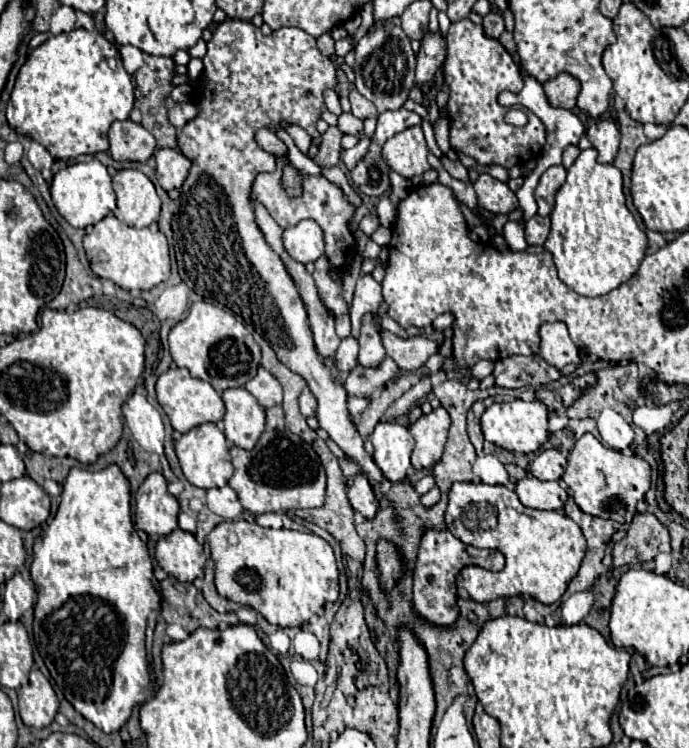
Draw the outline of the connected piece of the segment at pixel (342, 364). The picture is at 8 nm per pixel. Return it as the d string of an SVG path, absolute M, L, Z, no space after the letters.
M348 336L340 342L334 354L334 362L340 372L350 372L358 364L358 340L354 336Z

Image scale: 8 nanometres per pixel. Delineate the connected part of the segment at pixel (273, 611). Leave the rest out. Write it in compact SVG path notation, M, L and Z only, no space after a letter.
M226 520L208 534L220 596L250 606L276 626L302 626L328 600L338 600L338 568L326 540L310 532L262 528L256 522Z

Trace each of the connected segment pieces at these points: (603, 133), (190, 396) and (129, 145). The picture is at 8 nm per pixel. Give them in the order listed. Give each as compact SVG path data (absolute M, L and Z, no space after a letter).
M610 120L596 122L586 130L586 136L592 142L592 146L598 150L598 162L606 164L614 160L620 144L620 132L614 122Z
M172 364L170 370L158 378L156 394L158 394L158 404L166 412L172 428L180 434L186 434L188 430L192 430L200 424L206 424L206 422L216 424L224 416L224 402L218 396L218 392L208 382L190 376L190 372L186 368L178 368L176 364Z
M132 120L114 122L110 132L110 156L114 160L134 160L134 162L148 162L154 156L156 140L154 136L142 126Z

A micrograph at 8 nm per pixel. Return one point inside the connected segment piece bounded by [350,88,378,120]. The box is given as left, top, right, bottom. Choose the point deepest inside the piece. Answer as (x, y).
(361, 108)

